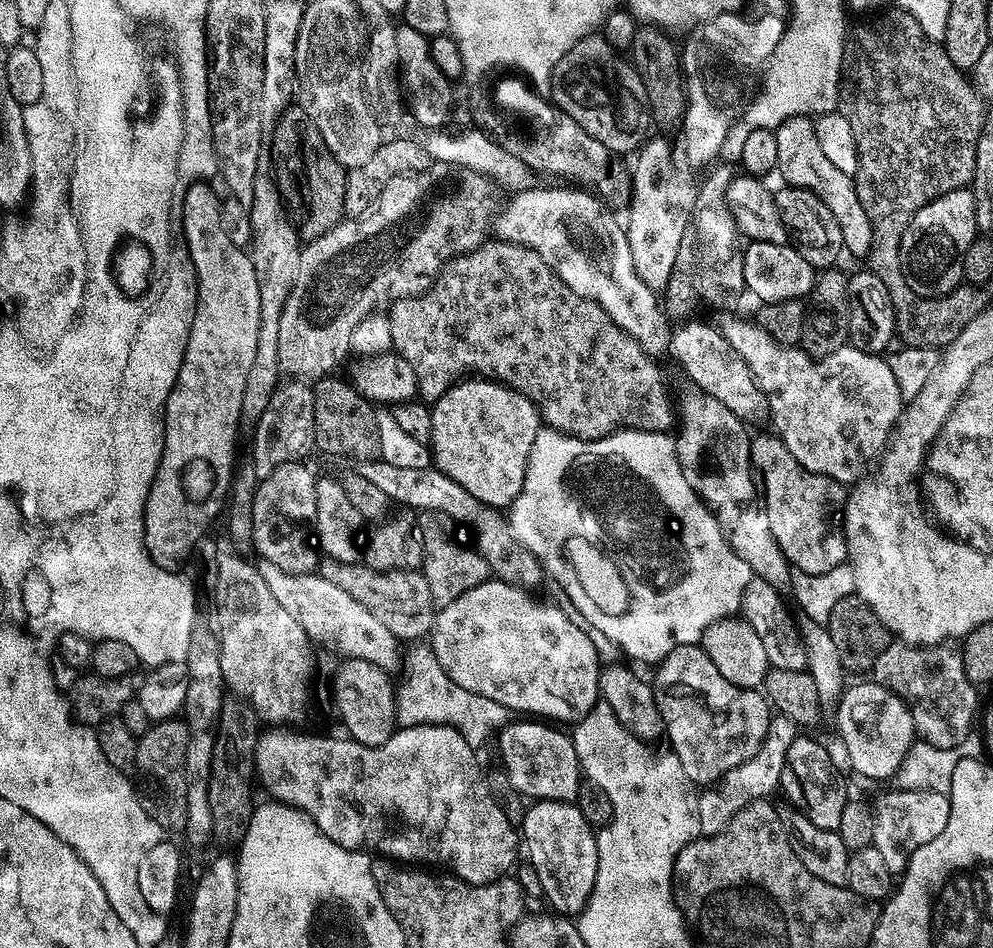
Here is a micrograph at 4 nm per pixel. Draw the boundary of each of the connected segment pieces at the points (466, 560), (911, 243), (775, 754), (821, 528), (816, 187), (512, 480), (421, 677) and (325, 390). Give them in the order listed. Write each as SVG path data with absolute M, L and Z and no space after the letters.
M439 512L421 515L418 520L418 532L424 535L424 565L422 571L426 582L430 582L430 594L437 605L443 606L454 602L466 590L474 590L482 581L489 579L488 563L481 558L475 547L459 544L456 541L458 525L451 517Z
M971 187L942 194L922 206L901 240L901 264L911 289L920 296L947 296L957 291L964 280L966 250L977 239L976 203Z
M773 715L766 730L766 738L754 754L754 758L742 762L742 766L730 770L699 793L698 814L700 815L700 830L704 836L713 836L721 832L753 800L771 797L771 792L779 786L780 780L782 784L785 779L786 750L790 750L790 742L794 742L797 735L798 725L789 716Z
M776 434L753 435L750 443L752 458L762 481L764 513L788 563L795 571L806 574L826 574L841 567L849 559L848 543L842 531L845 485L802 467Z
M794 116L782 122L774 130L778 138L778 162L776 168L785 185L793 188L810 190L830 209L830 214L838 218L838 227L842 229L842 242L847 255L867 257L872 245L870 220L866 216L865 207L858 200L853 177L842 174L838 166L826 158L822 150L822 142L818 142L816 125L809 117Z
M464 378L447 388L431 405L432 439L430 460L443 476L450 477L462 490L474 494L474 498L486 508L507 509L518 498L522 482L526 478L526 462L530 458L530 446L534 446L534 434L542 427L540 412L530 398L518 390L487 378Z
M423 644L415 645L409 653L405 653L402 660L400 675L402 682L397 685L396 720L401 728L409 728L414 725L422 725L416 716L427 710L432 715L432 720L438 724L450 725L459 730L469 746L481 749L482 744L508 720L508 711L500 703L488 699L484 695L474 694L465 687L454 683L446 674L437 656L431 647Z
M329 374L315 381L312 389L314 444L332 456L345 456L351 462L377 459L380 454L377 409L359 388L349 381L348 384L339 380L336 374Z

